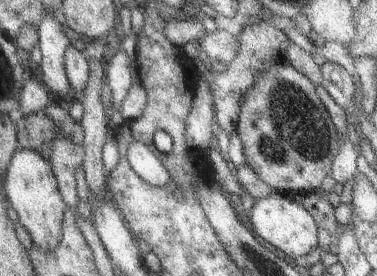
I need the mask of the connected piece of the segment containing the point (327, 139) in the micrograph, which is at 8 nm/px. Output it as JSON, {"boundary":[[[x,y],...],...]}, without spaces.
{"boundary":[[[286,60],[276,62],[267,71],[257,75],[254,86],[243,94],[235,132],[240,137],[246,165],[275,192],[283,191],[288,195],[320,191],[322,180],[331,174],[331,164],[339,149],[340,135],[316,93],[315,84]]]}

